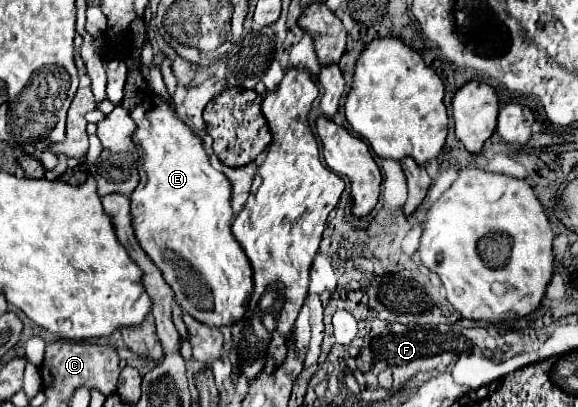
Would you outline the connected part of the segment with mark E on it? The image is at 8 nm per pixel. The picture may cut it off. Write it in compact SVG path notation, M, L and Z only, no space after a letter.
M147 93L143 101L131 111L131 119L137 129L131 139L139 147L143 161L143 175L137 189L131 193L131 223L135 237L147 257L159 267L163 279L175 293L175 301L191 317L211 327L231 325L235 319L245 315L247 303L253 293L253 269L241 245L231 235L231 185L229 179L215 171L203 151L201 139L171 107L171 101L161 99L157 93Z

